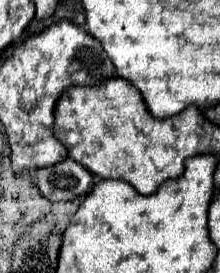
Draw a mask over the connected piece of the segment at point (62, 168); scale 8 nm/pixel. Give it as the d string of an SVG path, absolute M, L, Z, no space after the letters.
M66 158L56 166L36 170L36 180L42 196L52 202L74 200L76 196L82 198L94 188L92 172L72 158Z

